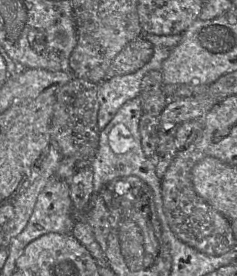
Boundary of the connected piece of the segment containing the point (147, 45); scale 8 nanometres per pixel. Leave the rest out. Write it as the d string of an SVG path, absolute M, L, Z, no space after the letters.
M143 35L136 37L115 56L105 79L136 72L151 59L152 55L152 43Z

